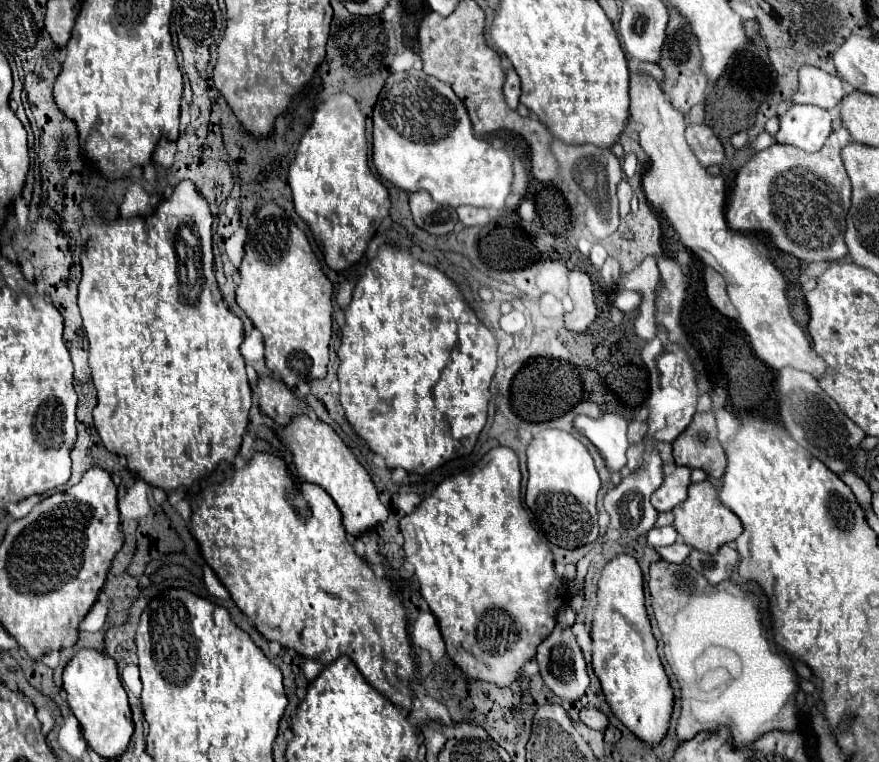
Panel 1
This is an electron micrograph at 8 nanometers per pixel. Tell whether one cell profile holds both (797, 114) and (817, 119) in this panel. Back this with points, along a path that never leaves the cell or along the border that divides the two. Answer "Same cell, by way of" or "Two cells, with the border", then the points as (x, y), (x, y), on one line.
Same cell, by way of (807, 115)

